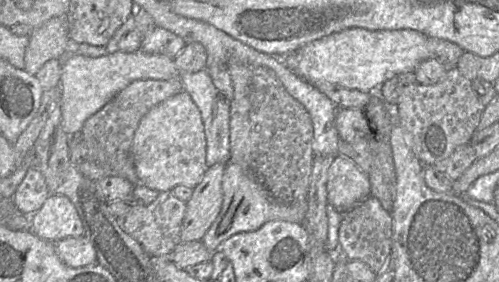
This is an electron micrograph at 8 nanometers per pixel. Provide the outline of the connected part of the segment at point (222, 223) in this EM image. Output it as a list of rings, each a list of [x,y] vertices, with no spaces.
[[[228,162],[222,177],[223,201],[221,210],[208,231],[201,239],[212,252],[218,251],[222,242],[240,232],[258,230],[266,222],[282,220],[302,224],[308,210],[307,200],[284,204],[274,199],[266,189],[238,164]]]

